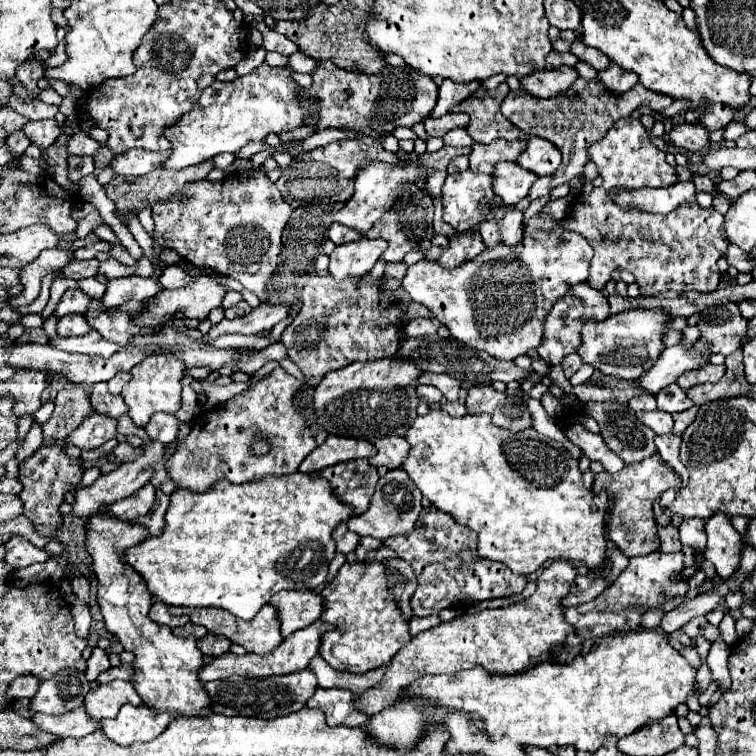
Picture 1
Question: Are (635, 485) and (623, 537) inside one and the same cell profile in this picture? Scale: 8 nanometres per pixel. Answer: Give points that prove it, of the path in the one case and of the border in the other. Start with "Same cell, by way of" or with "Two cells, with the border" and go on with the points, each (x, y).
Same cell, by way of (628, 497), (613, 527)

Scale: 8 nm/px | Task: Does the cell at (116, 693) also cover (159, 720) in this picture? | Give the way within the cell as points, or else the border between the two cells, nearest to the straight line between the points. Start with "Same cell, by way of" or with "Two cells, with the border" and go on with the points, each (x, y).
Two cells, with the border (101, 721), (103, 719), (116, 717), (118, 715), (118, 712), (120, 711), (120, 708), (124, 707), (124, 704), (133, 704), (137, 707), (143, 705)

